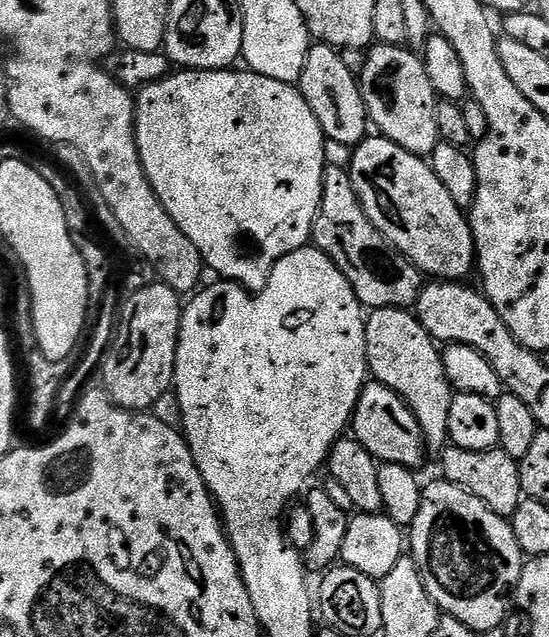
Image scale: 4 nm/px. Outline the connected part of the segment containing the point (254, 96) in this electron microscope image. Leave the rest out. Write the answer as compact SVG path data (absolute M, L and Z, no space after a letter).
M180 69L170 73L165 79L151 83L149 87L141 87L134 99L136 109L136 148L140 154L140 164L166 213L194 241L194 249L198 249L204 258L204 266L209 272L217 271L221 280L238 283L246 291L259 293L266 289L270 281L270 273L282 257L294 253L298 249L309 246L312 239L312 226L316 224L316 214L320 212L322 189L324 188L324 130L318 125L318 117L314 117L314 109L306 105L306 97L302 97L299 86L282 81L274 81L274 77L262 77L247 69L225 69L223 71L193 71Z

